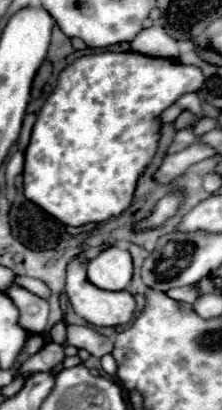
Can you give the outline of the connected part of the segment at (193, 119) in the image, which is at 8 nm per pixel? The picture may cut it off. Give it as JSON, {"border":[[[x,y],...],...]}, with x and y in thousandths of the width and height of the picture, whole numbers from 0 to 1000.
{"border":[[[829,268],[829,273],[811,273],[811,283],[784,293],[784,312],[793,312],[793,317],[820,317],[820,312],[847,312],[847,307],[874,307],[883,298],[892,298],[892,283],[865,278],[865,273],[847,273],[847,268]]]}

